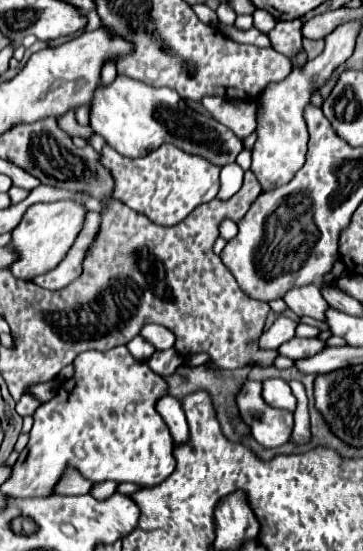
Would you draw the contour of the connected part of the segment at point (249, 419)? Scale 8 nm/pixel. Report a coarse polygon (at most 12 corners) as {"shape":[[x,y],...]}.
{"shape":[[259,381],[243,383],[237,407],[255,441],[275,449],[289,441],[293,415],[269,407]]}

